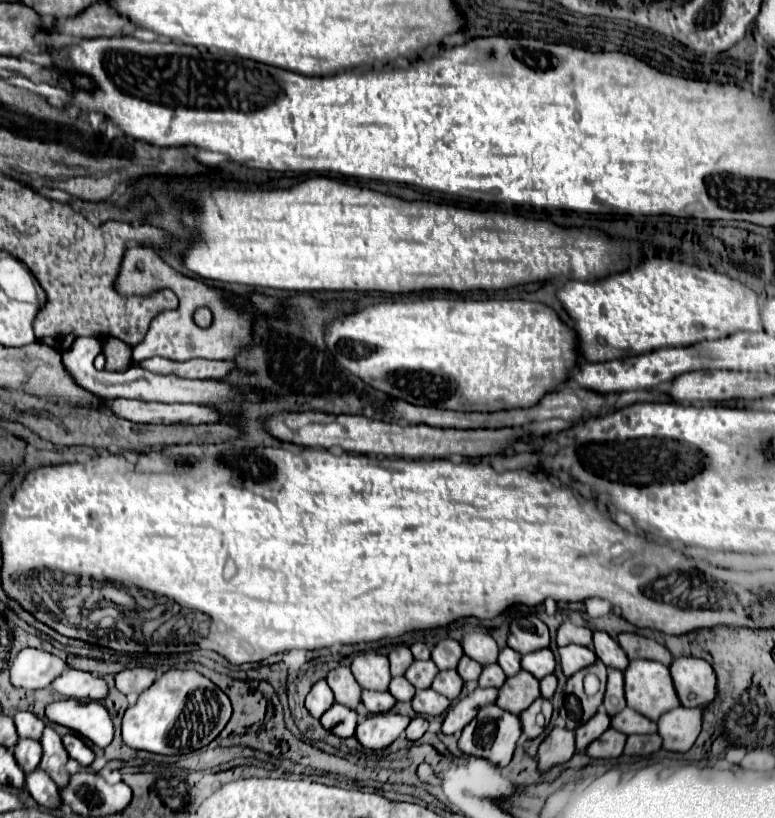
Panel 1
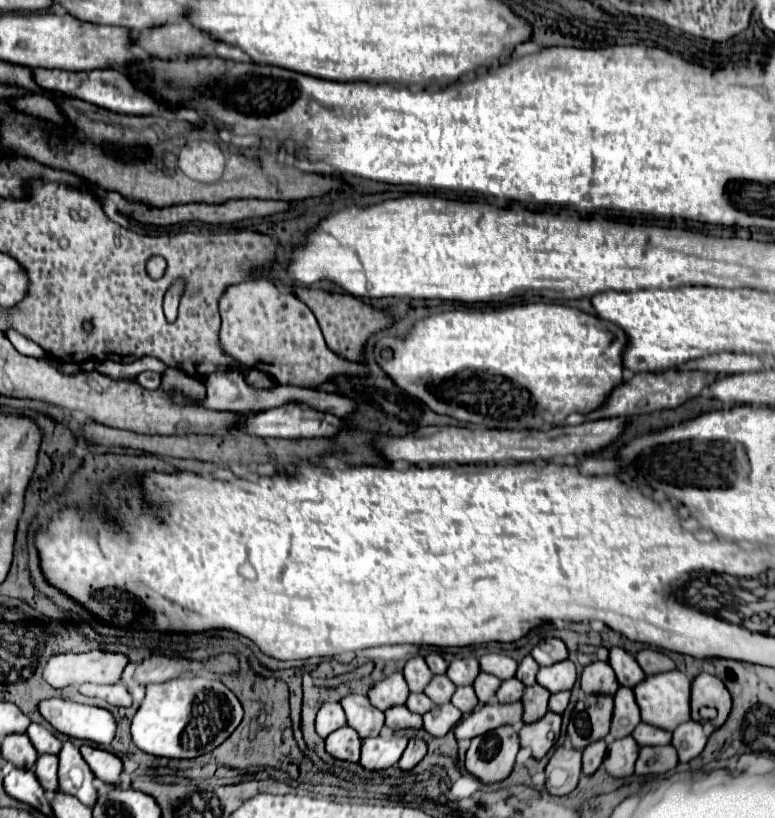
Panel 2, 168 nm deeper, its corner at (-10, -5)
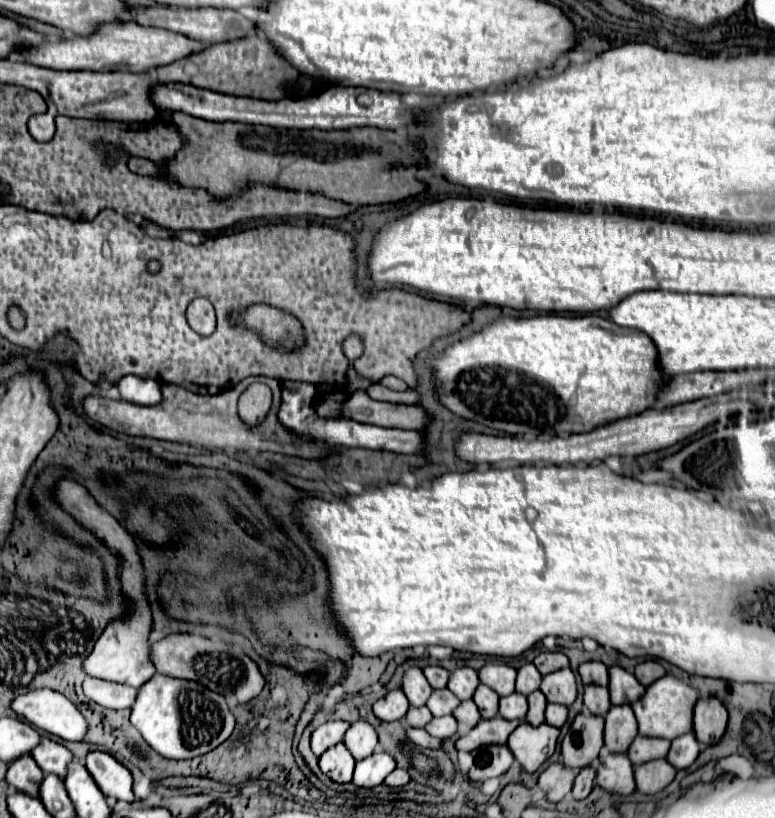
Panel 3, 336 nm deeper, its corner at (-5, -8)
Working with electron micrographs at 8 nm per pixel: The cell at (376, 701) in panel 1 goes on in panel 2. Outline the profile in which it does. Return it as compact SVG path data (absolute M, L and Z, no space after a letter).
M392 707L386 715L386 727L394 731L404 731L404 729L420 729L422 727L422 717L410 713L406 707Z

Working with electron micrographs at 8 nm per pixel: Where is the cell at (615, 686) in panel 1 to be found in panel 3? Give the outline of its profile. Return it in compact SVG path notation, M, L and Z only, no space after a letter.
M629 704L611 706L605 716L605 746L611 752L625 752L637 736L637 720Z

